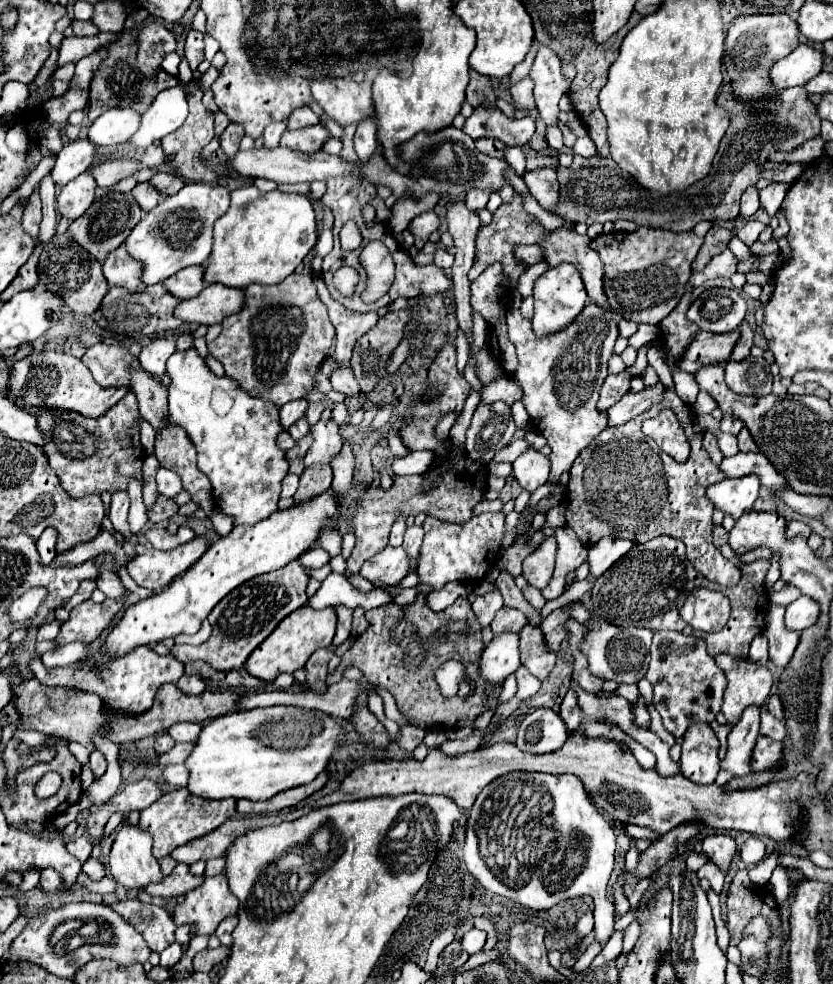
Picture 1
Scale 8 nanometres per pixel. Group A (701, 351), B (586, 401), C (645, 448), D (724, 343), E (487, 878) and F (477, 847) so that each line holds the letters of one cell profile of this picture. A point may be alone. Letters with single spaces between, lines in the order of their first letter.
A D
B
C
E F

